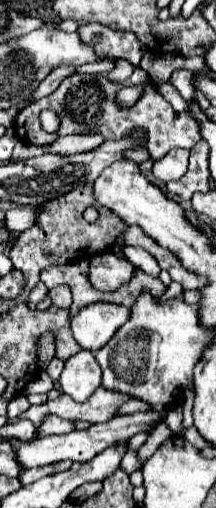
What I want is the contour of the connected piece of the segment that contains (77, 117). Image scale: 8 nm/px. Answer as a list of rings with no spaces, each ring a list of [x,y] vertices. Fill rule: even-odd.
[[[136,67],[132,77],[126,79],[124,83],[114,83],[106,75],[72,73],[70,77],[66,77],[60,83],[60,87],[54,93],[24,107],[16,117],[16,135],[24,143],[32,143],[32,145],[48,145],[48,143],[54,143],[58,137],[72,135],[72,133],[78,133],[78,135],[100,133],[106,141],[118,141],[122,137],[130,137],[132,131],[138,131],[138,129],[144,131],[146,145],[142,145],[142,147],[146,147],[146,151],[150,153],[152,163],[160,161],[172,149],[178,149],[178,147],[190,149],[200,139],[196,123],[190,117],[186,117],[186,113],[176,113],[172,109],[172,105],[168,101],[164,101],[164,97],[154,89],[148,71],[144,71],[142,67]],[[130,85],[142,85],[144,87],[142,97],[132,107],[118,107],[116,93]],[[44,109],[58,113],[60,127],[56,133],[48,133],[42,129],[40,113]]]

